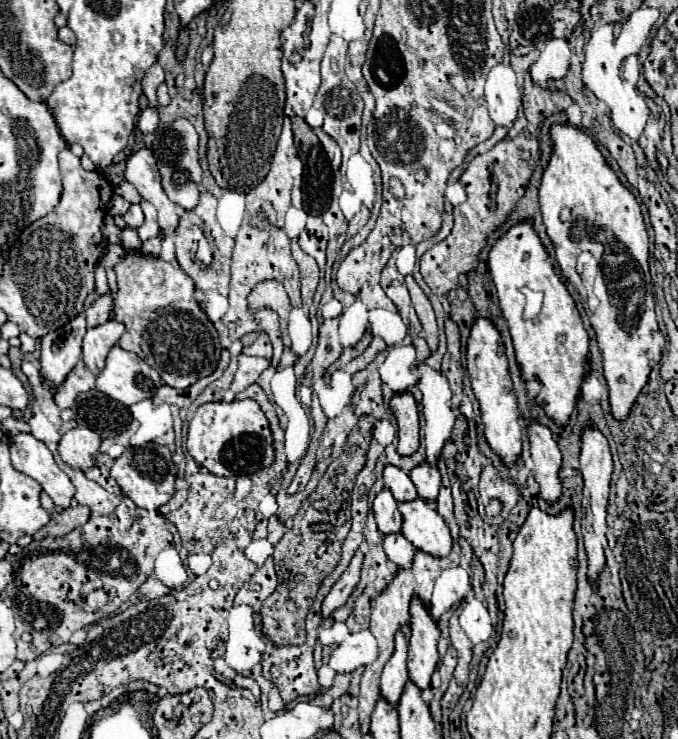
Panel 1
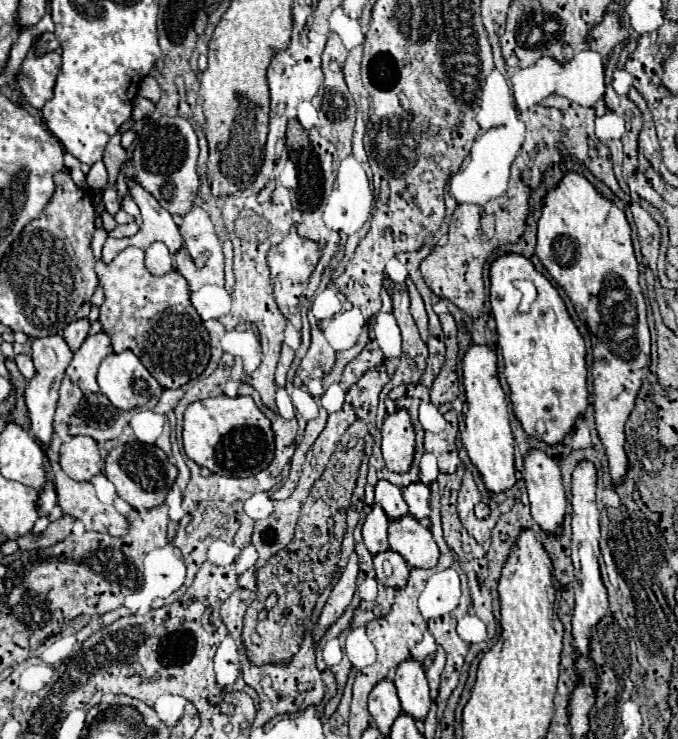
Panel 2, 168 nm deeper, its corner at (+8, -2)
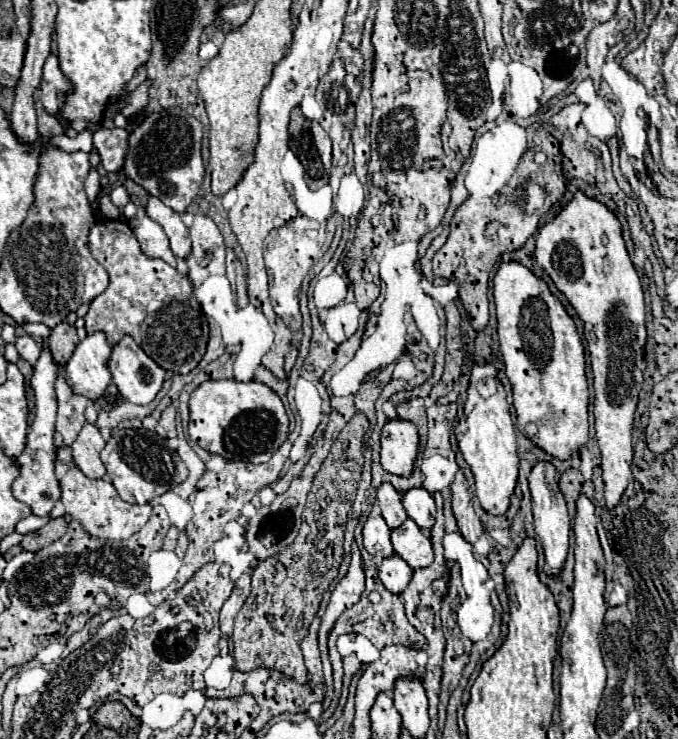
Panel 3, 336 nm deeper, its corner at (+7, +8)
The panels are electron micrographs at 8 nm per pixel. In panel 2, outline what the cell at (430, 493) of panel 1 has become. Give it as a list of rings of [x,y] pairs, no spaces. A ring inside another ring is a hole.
[[[422,482],[410,484],[402,490],[402,496],[408,504],[408,512],[416,518],[416,520],[424,520],[430,516],[430,488]]]

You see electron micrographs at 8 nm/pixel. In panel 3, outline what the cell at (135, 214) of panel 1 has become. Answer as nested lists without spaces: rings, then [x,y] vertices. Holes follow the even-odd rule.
[[[115,186],[111,190],[111,202],[117,206],[117,208],[123,208],[127,202],[129,202],[129,196],[127,196],[127,190],[123,186]]]

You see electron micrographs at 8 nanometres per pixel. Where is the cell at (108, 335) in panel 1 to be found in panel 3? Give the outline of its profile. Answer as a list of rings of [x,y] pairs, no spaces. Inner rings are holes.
[[[103,332],[89,334],[77,344],[71,360],[63,368],[63,376],[75,394],[97,400],[105,392],[111,382],[111,374],[105,366],[109,354],[111,344]]]

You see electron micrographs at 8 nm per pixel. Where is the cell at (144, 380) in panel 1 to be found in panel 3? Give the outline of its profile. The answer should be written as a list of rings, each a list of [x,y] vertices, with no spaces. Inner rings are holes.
[[[123,336],[107,360],[113,384],[133,404],[149,404],[163,386],[165,370],[159,368],[131,336]]]

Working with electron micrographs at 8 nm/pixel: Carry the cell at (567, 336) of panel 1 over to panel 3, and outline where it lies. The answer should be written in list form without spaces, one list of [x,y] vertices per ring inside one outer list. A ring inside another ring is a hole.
[[[501,262],[493,278],[493,300],[497,308],[499,346],[505,362],[505,374],[513,388],[513,406],[517,410],[519,430],[539,448],[561,460],[569,458],[587,444],[587,406],[589,388],[585,378],[585,348],[577,332],[575,320],[563,304],[551,294],[549,286],[519,262]]]

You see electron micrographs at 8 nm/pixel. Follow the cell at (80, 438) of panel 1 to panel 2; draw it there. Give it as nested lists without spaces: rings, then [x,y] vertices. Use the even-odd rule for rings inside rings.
[[[74,436],[70,442],[62,444],[60,466],[78,482],[88,482],[102,474],[102,458],[96,440],[90,436]]]

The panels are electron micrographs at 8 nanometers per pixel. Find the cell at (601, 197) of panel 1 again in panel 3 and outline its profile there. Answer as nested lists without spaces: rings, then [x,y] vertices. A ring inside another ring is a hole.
[[[577,190],[571,202],[551,220],[547,222],[537,234],[537,248],[535,258],[539,266],[553,278],[555,286],[567,296],[571,306],[575,308],[577,316],[583,320],[585,328],[595,334],[595,340],[589,340],[589,354],[591,354],[591,368],[593,368],[593,388],[595,388],[595,436],[603,456],[603,480],[605,480],[605,502],[607,508],[613,508],[631,478],[631,460],[633,460],[633,446],[631,446],[631,426],[633,414],[637,408],[637,394],[643,384],[643,370],[645,370],[645,300],[639,276],[635,266],[629,258],[621,222],[613,210],[609,210],[603,202],[585,196]]]

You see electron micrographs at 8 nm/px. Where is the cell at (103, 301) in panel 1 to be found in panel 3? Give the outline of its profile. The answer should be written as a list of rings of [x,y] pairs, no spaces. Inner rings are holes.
[[[61,322],[57,324],[53,330],[51,330],[51,336],[47,340],[49,344],[49,350],[55,358],[55,362],[59,362],[61,366],[67,364],[67,360],[71,358],[75,346],[79,342],[79,336],[77,336],[77,328],[69,322]]]

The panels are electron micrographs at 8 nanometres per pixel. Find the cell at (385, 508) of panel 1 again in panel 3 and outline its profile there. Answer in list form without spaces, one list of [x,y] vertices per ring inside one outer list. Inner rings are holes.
[[[369,516],[363,526],[363,544],[365,550],[377,558],[387,558],[393,554],[393,546],[389,540],[389,526],[381,516]]]

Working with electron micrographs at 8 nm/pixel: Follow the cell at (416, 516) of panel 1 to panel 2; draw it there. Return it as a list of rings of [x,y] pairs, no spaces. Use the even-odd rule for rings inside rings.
[[[410,514],[388,526],[390,550],[398,552],[410,568],[434,568],[438,562],[438,546],[428,528]]]

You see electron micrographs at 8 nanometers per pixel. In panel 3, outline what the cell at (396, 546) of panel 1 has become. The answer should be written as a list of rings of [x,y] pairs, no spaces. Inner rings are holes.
[[[397,554],[383,558],[379,564],[379,580],[387,590],[395,594],[401,594],[407,588],[407,584],[411,582],[411,574],[413,568]]]

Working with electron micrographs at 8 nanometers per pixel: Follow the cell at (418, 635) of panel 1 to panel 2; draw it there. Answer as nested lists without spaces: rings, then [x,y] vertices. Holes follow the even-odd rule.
[[[404,660],[396,668],[394,686],[402,704],[402,712],[406,712],[412,720],[424,720],[430,708],[428,680],[424,676],[424,668],[416,660]]]

